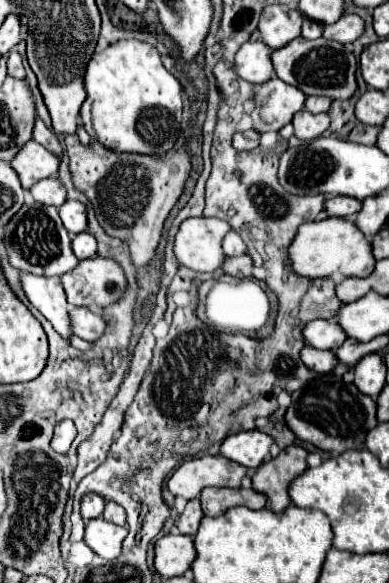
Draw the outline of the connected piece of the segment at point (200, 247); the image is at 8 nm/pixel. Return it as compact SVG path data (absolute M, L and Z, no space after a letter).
M191 217L191 219L185 219L175 235L175 243L173 243L173 253L175 253L175 259L179 265L187 267L187 269L193 269L193 271L215 271L221 267L223 259L225 259L225 253L221 251L221 241L225 237L225 233L229 231L231 227L215 217Z

